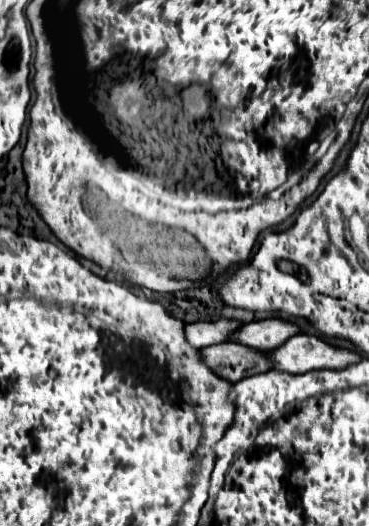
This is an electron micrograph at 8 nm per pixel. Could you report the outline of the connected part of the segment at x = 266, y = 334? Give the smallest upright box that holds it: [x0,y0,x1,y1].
[231,318,303,350]

